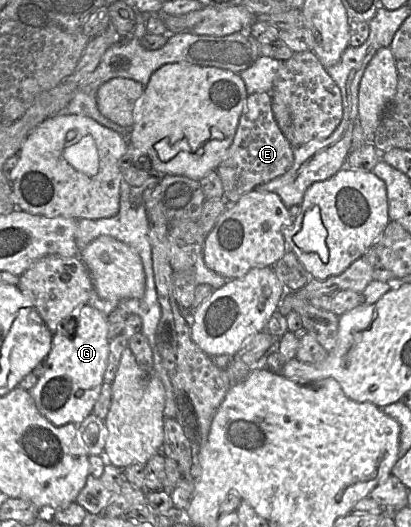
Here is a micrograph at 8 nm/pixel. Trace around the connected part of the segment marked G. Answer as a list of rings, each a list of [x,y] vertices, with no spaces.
[[[89,303],[78,309],[78,327],[75,334],[69,337],[64,334],[62,321],[53,333],[52,346],[46,357],[46,369],[38,378],[35,386],[29,390],[40,413],[55,426],[68,423],[79,425],[93,411],[104,383],[107,368],[110,339],[108,336],[108,316]]]

